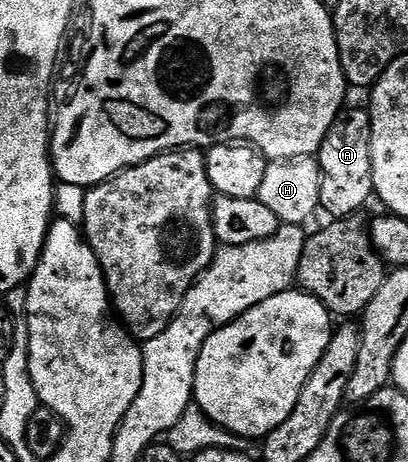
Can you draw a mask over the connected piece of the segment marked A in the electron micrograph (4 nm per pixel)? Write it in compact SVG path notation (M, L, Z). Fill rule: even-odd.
M342 108L315 156L321 168L321 204L333 219L352 217L374 196L371 175L371 119L368 108Z

